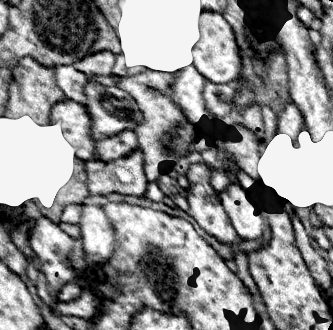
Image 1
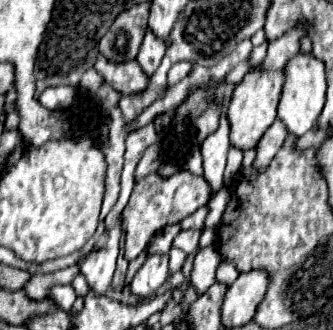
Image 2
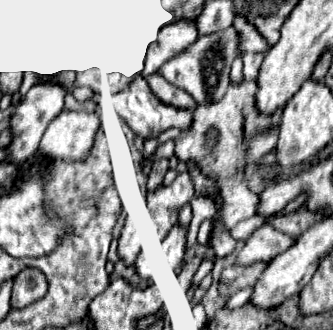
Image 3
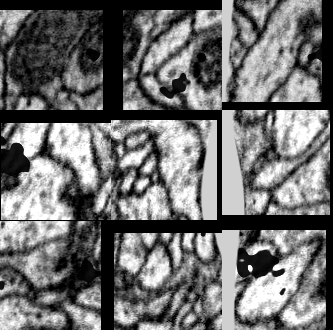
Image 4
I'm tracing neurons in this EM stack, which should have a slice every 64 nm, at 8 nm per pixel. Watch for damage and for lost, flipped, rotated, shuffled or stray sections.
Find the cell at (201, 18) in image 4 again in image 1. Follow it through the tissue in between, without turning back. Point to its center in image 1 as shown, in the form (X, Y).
(72, 81)

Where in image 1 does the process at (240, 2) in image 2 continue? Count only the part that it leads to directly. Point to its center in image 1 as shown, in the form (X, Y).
(111, 109)

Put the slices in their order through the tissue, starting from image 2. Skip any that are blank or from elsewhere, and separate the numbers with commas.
2, 4, 3, 1

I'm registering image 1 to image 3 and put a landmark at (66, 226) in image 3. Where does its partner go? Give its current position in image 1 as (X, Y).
(182, 282)

